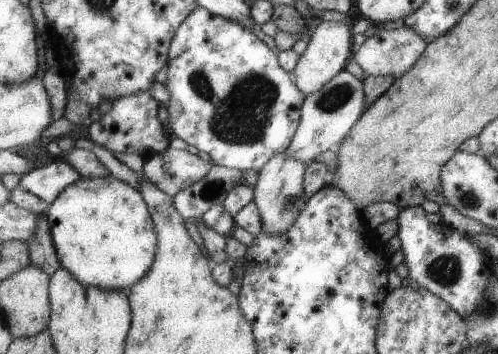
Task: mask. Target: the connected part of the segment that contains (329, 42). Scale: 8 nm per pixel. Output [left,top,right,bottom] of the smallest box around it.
[292,20,351,96]

